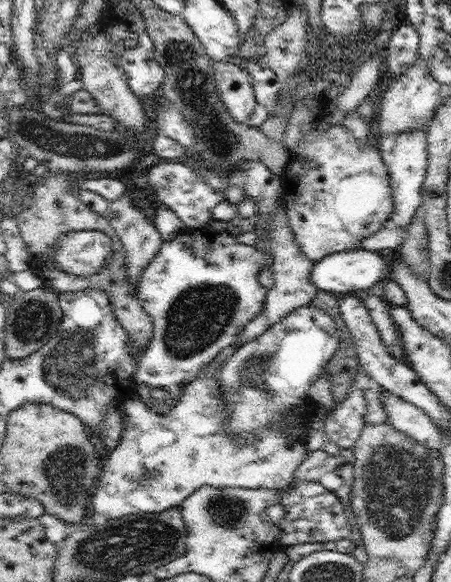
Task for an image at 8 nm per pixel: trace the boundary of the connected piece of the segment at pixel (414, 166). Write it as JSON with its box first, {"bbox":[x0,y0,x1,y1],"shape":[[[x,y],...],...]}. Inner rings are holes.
{"bbox":[380,129,428,228],"shape":[[[410,129],[403,133],[396,133],[391,137],[380,139],[380,154],[384,166],[390,175],[390,185],[393,192],[393,203],[395,211],[390,215],[390,220],[396,226],[405,228],[412,222],[412,218],[421,211],[424,202],[421,187],[428,170],[428,143],[425,130]]]}

